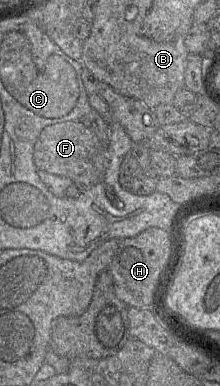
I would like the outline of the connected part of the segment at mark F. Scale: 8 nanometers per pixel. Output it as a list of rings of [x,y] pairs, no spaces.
[[[66,121],[46,126],[34,145],[33,160],[37,169],[69,178],[81,186],[94,186],[102,182],[107,169],[107,146],[103,145],[94,132],[79,121]]]

